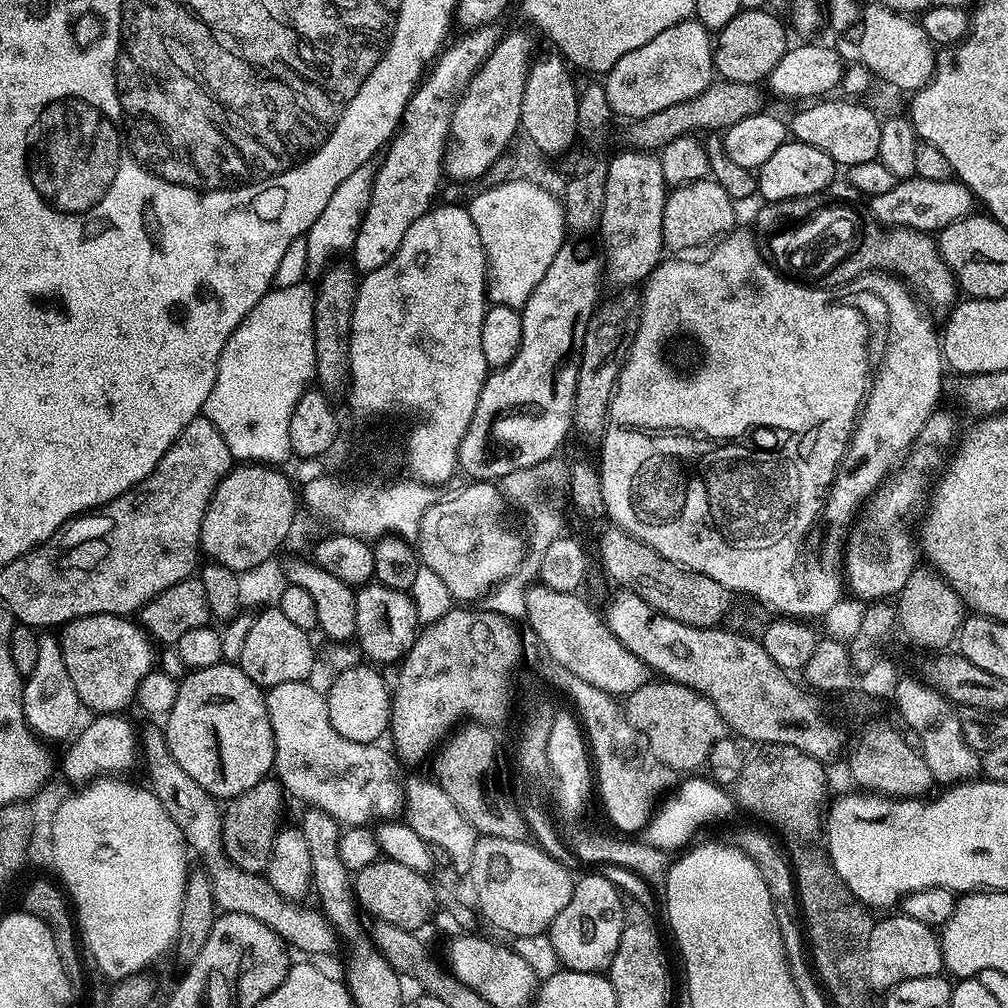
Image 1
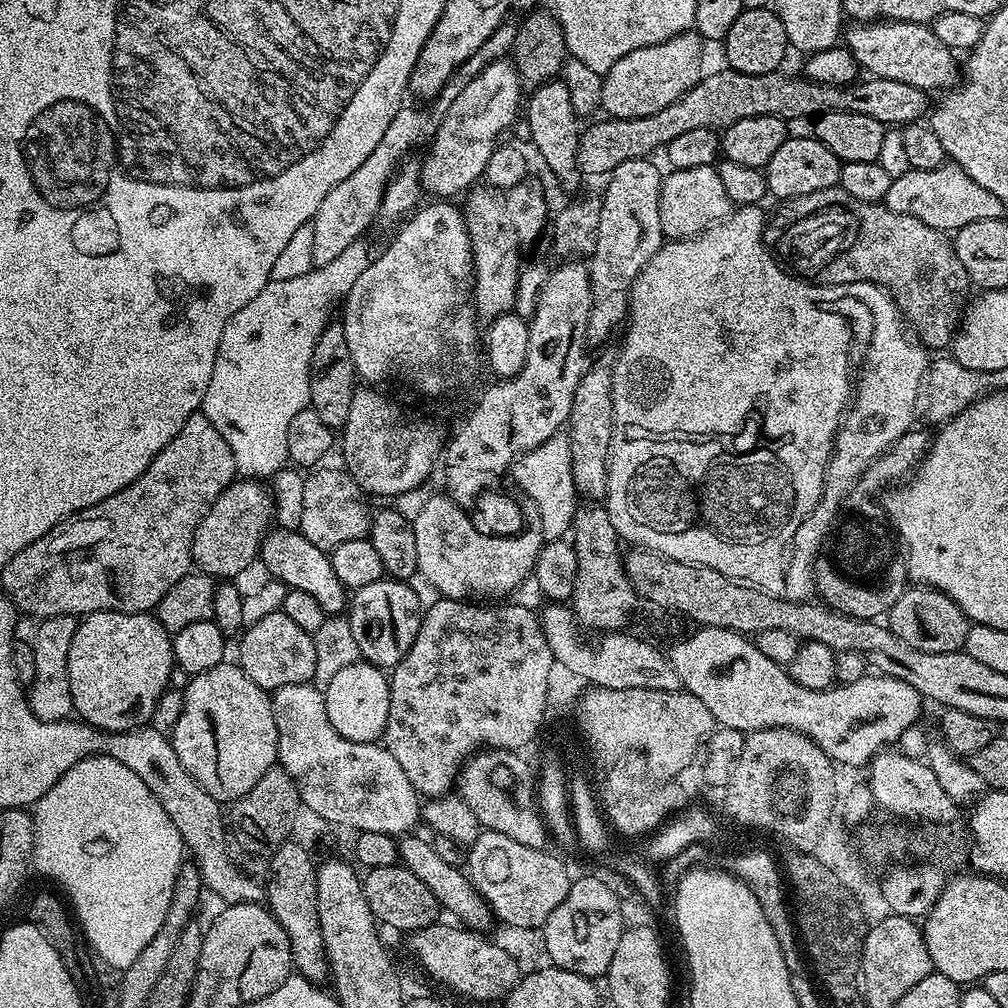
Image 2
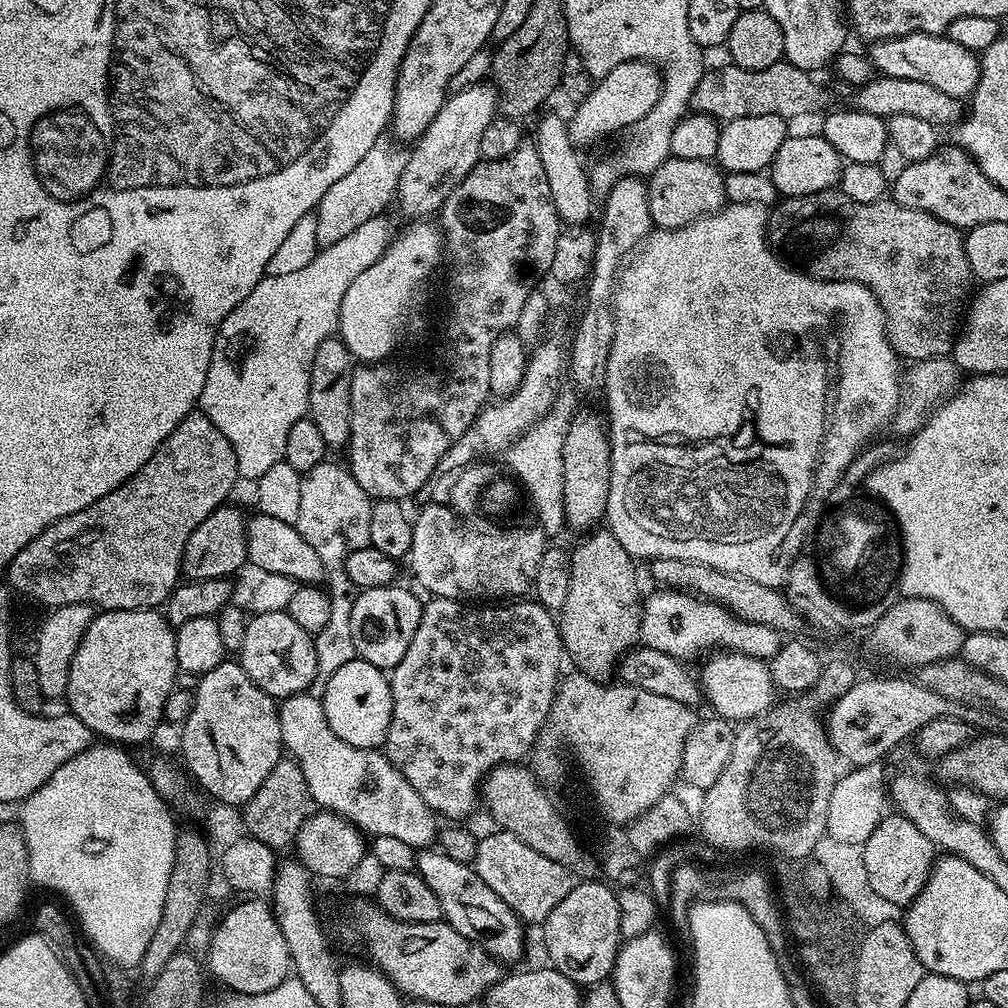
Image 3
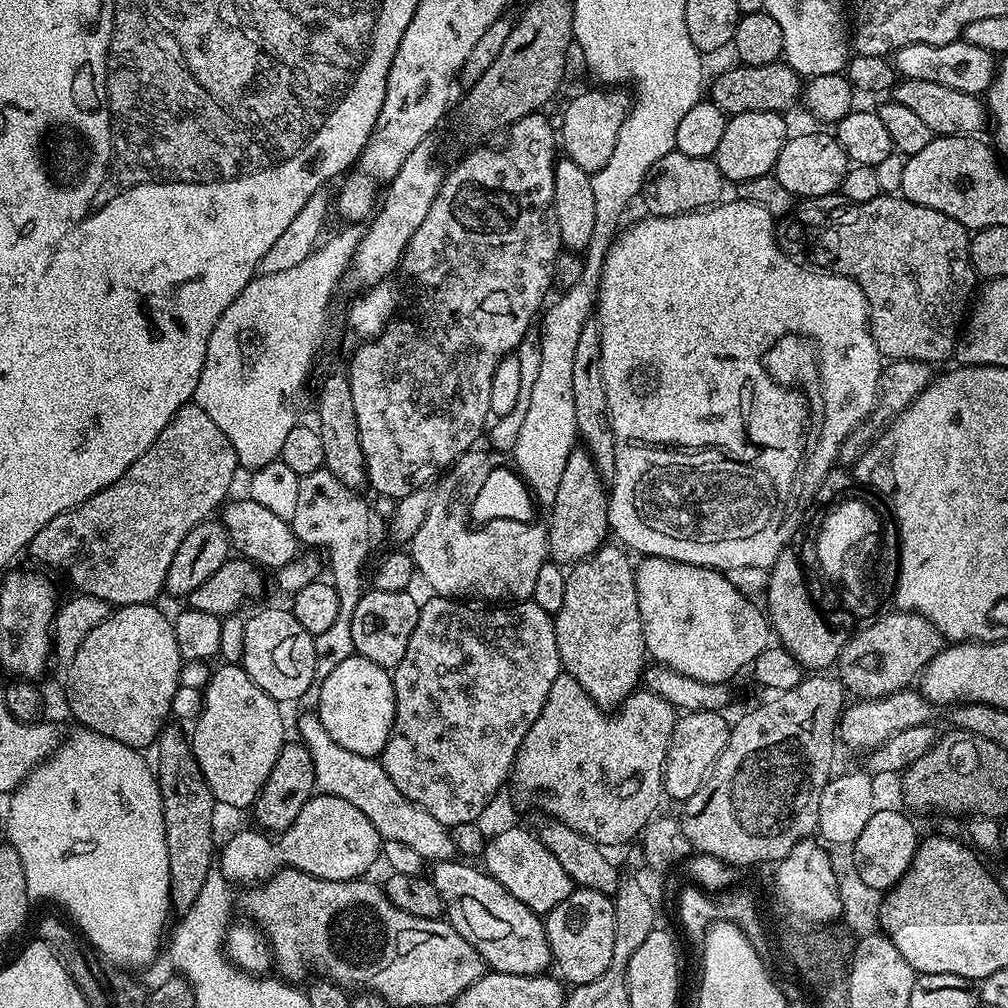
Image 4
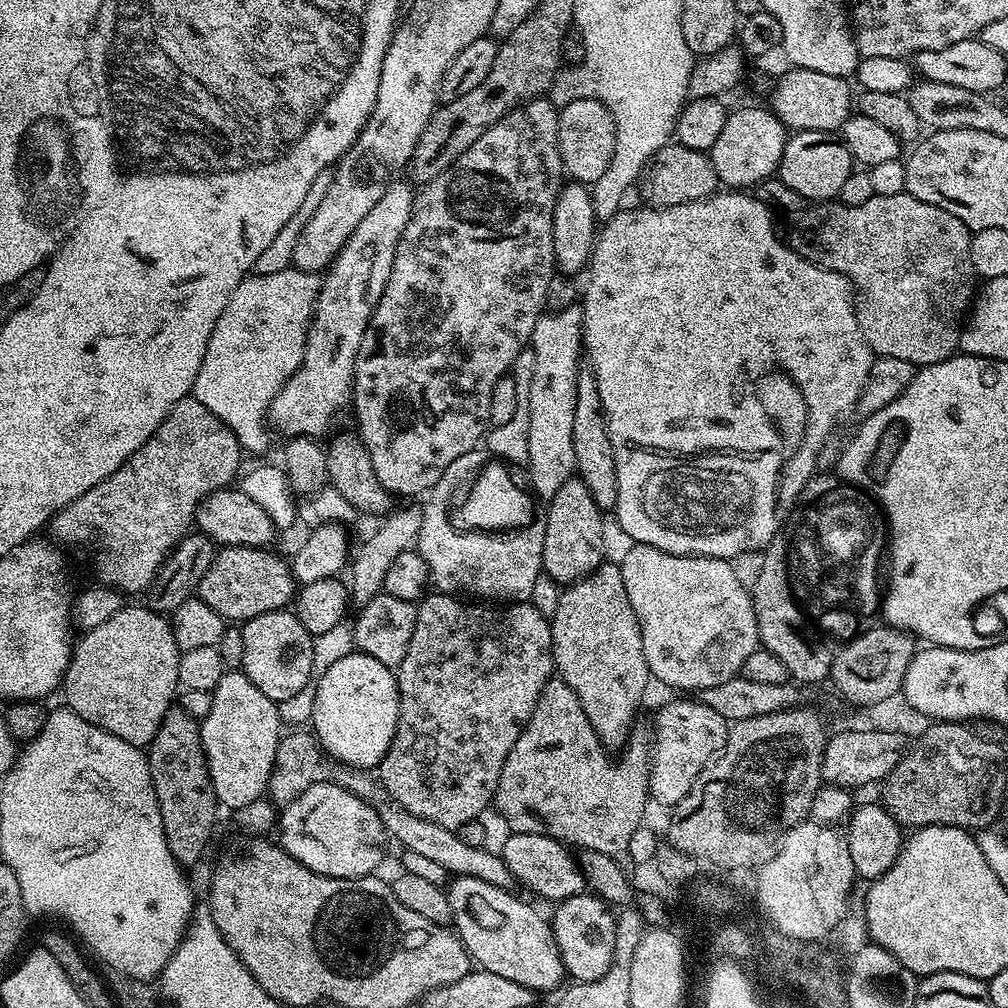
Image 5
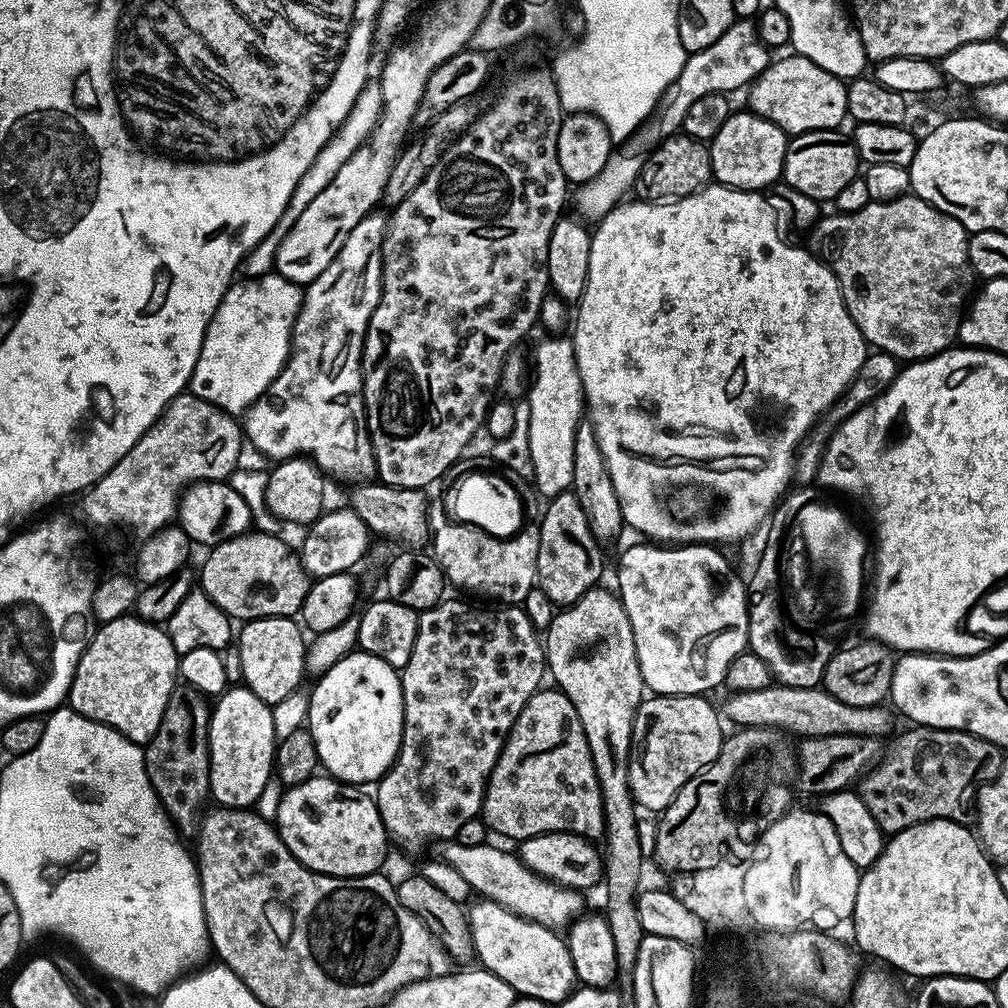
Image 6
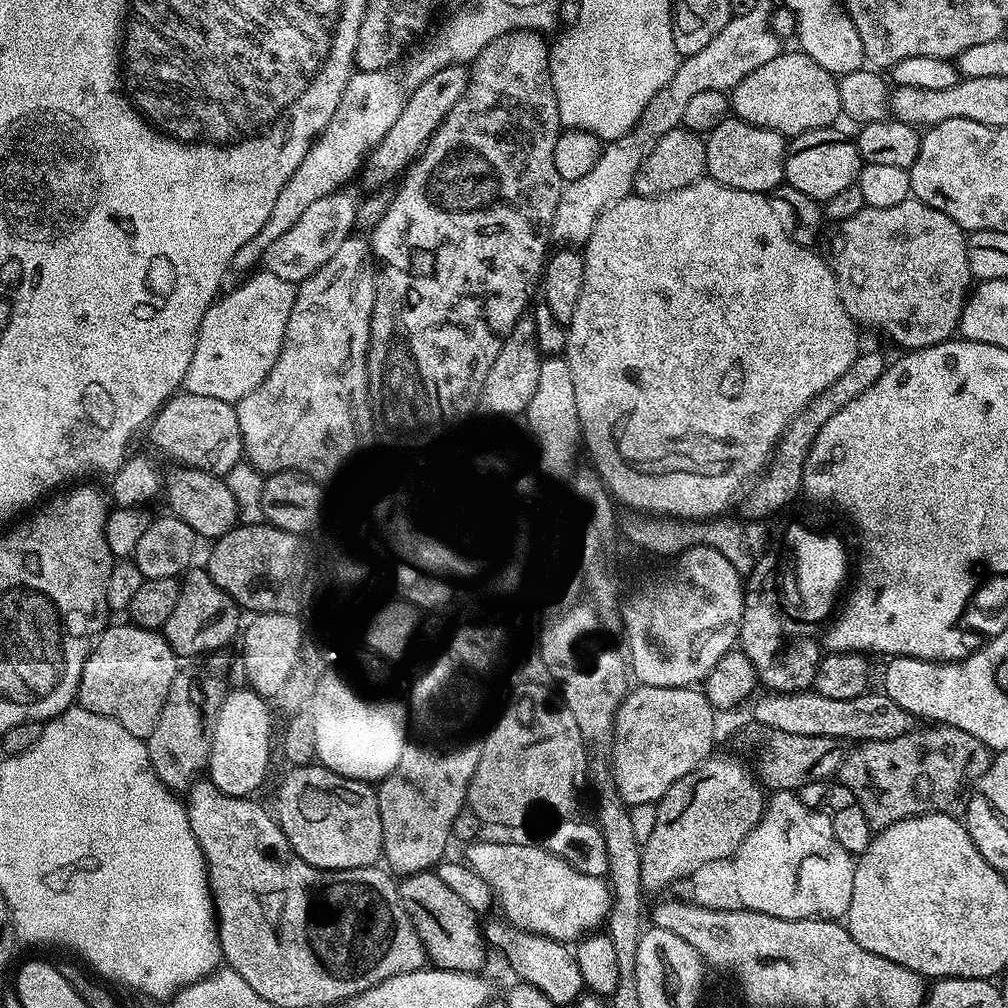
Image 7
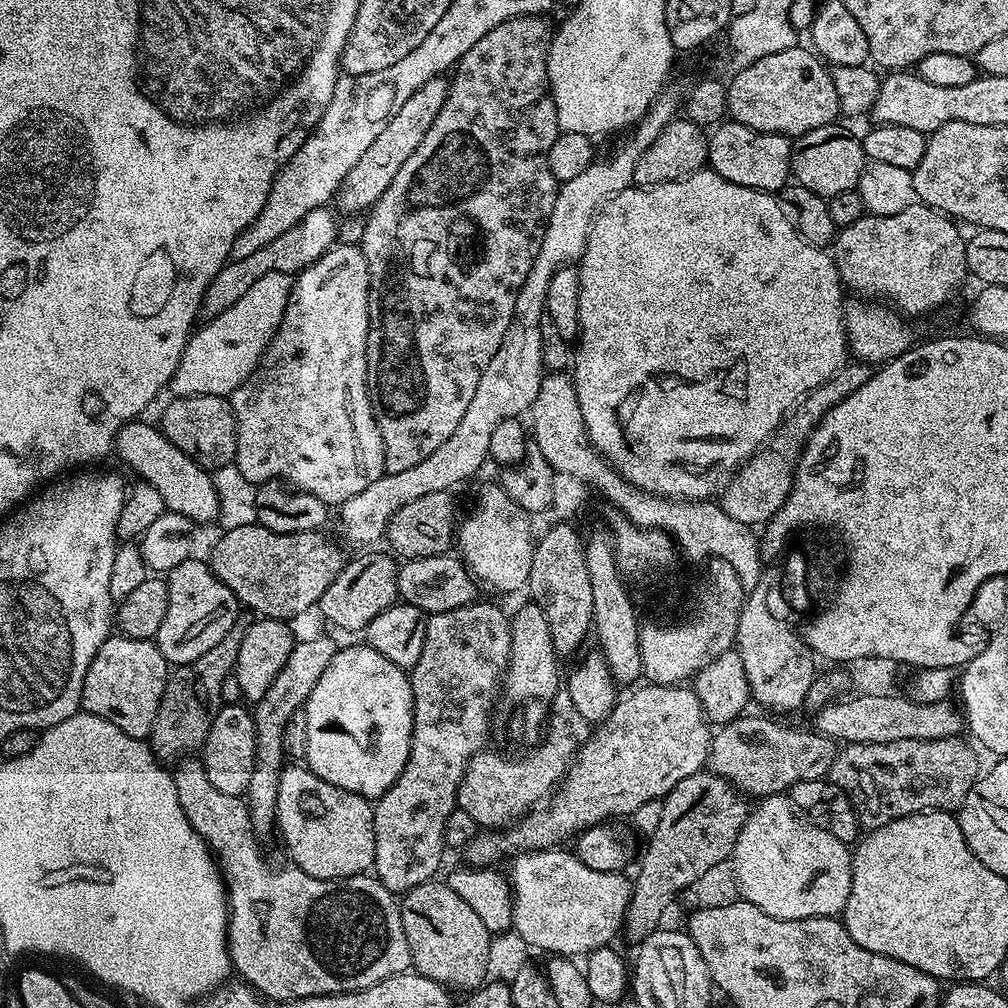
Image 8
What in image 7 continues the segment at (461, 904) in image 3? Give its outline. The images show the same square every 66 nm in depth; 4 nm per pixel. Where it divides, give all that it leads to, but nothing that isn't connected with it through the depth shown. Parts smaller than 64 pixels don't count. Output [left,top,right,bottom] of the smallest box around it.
[486,922,585,1006]

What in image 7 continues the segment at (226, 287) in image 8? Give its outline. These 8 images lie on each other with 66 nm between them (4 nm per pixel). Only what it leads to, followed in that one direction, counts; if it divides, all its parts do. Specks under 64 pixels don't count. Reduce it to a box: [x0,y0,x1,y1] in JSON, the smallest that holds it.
[262,190,358,285]

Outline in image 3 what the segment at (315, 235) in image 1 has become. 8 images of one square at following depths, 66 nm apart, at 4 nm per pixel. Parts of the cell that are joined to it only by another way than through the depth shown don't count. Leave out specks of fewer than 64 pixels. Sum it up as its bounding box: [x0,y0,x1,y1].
[314,135,409,247]

